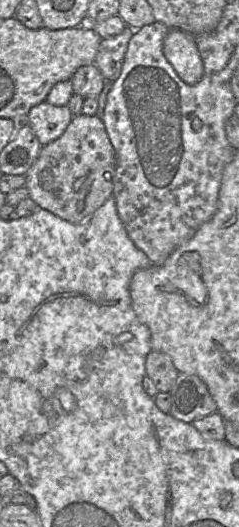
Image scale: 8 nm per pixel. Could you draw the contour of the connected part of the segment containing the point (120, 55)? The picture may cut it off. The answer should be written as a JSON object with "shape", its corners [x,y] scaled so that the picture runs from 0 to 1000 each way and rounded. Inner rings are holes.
{"shape":[[[527,49],[519,59],[456,74],[427,74],[393,114],[444,154],[481,154],[506,140],[519,106],[561,55]]]}

